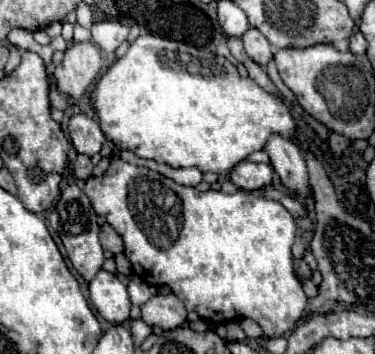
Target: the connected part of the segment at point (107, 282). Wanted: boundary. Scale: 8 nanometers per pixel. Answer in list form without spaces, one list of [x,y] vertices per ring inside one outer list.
[[[101,270],[91,282],[89,282],[89,298],[95,310],[107,320],[121,324],[129,318],[131,302],[127,296],[127,286],[115,276],[105,270]]]

